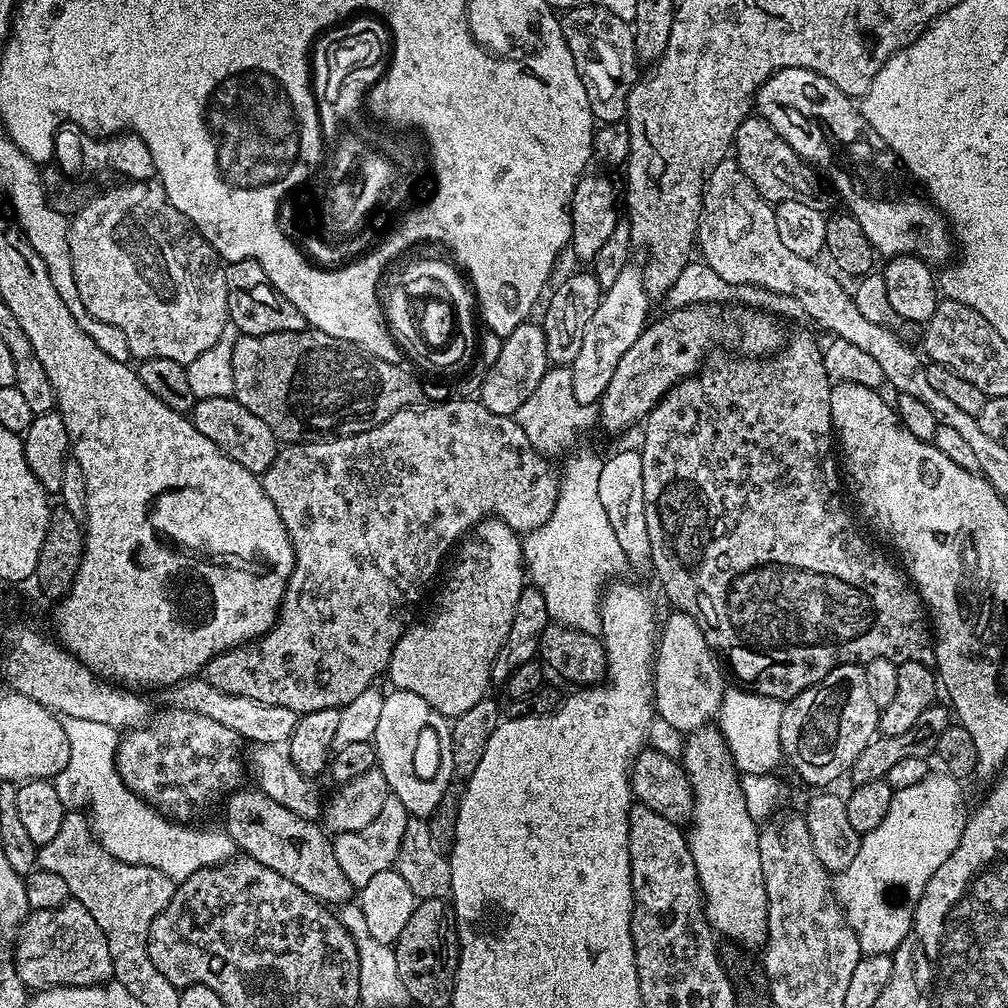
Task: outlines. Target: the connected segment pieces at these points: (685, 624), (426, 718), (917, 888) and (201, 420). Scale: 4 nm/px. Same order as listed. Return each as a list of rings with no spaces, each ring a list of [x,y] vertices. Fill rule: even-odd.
[[[679,610],[673,611],[671,614],[673,616],[668,620],[669,626],[680,629],[670,633],[665,640],[663,637],[657,643],[652,665],[652,699],[655,715],[666,718],[666,722],[670,722],[670,726],[674,726],[674,730],[687,734],[713,723],[712,715],[715,712],[717,715],[724,703],[726,683],[724,684],[724,676],[720,673],[721,661],[718,659],[717,653],[713,652],[706,642],[704,633],[696,629],[694,618],[690,618]]]
[[[389,691],[382,702],[382,714],[379,715],[374,747],[376,763],[385,775],[391,795],[399,798],[413,817],[427,818],[436,809],[442,794],[454,780],[452,728],[449,721],[438,710],[434,710],[430,702],[426,702],[426,698],[418,698],[418,694],[413,692]]]
[[[932,770],[926,778],[914,782],[914,786],[895,789],[890,810],[886,810],[886,818],[882,818],[882,822],[878,822],[874,830],[861,835],[858,858],[854,858],[854,862],[850,862],[844,872],[835,873],[836,898],[858,938],[863,955],[881,956],[895,952],[902,938],[906,938],[906,934],[912,929],[912,915],[926,882],[930,882],[934,870],[938,870],[938,866],[942,866],[942,862],[946,862],[946,858],[954,854],[962,838],[966,811],[964,812],[964,796],[960,793],[960,788],[961,781],[955,776],[950,776],[943,770]]]
[[[232,396],[197,400],[190,413],[190,419],[198,434],[210,438],[214,446],[221,448],[230,458],[234,458],[234,462],[246,466],[246,470],[263,474],[274,462],[278,441],[270,426],[266,426],[262,418],[250,414],[250,410],[246,410],[246,406],[239,404]]]

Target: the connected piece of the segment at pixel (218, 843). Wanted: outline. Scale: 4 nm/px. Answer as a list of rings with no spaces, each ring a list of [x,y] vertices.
[[[65,716],[62,721],[69,738],[70,758],[65,769],[54,777],[58,798],[62,798],[65,809],[86,813],[96,839],[114,858],[127,864],[157,868],[173,882],[179,882],[198,870],[237,855],[236,844],[227,832],[188,828],[192,826],[173,822],[124,785],[116,769],[116,751],[121,737],[117,729],[87,718]]]

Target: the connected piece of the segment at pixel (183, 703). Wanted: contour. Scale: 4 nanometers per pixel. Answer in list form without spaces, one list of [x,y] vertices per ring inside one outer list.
[[[203,678],[182,680],[179,684],[169,684],[159,689],[160,704],[169,708],[194,710],[196,714],[206,714],[206,718],[214,718],[222,726],[229,727],[240,736],[241,741],[252,740],[257,744],[283,744],[294,734],[298,714],[294,710],[286,710],[286,706],[270,706],[266,702],[254,702],[254,698],[242,698],[242,694],[226,694],[222,690],[212,688],[210,682]]]

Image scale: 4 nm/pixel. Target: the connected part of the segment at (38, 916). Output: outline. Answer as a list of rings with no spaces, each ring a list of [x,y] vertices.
[[[71,898],[54,910],[29,911],[16,934],[14,955],[18,976],[29,990],[57,988],[59,984],[90,986],[113,979],[110,946],[106,946],[102,926],[90,918],[86,906]]]

